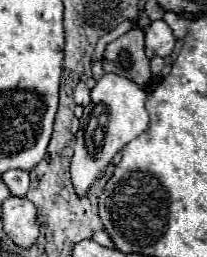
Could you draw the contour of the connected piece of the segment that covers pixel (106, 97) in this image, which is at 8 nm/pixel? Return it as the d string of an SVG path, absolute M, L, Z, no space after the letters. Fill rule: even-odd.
M105 73L91 89L91 103L85 107L81 127L75 135L75 151L71 157L71 183L79 197L87 197L91 187L105 175L107 165L129 141L139 137L149 125L145 111L145 91L133 81Z

